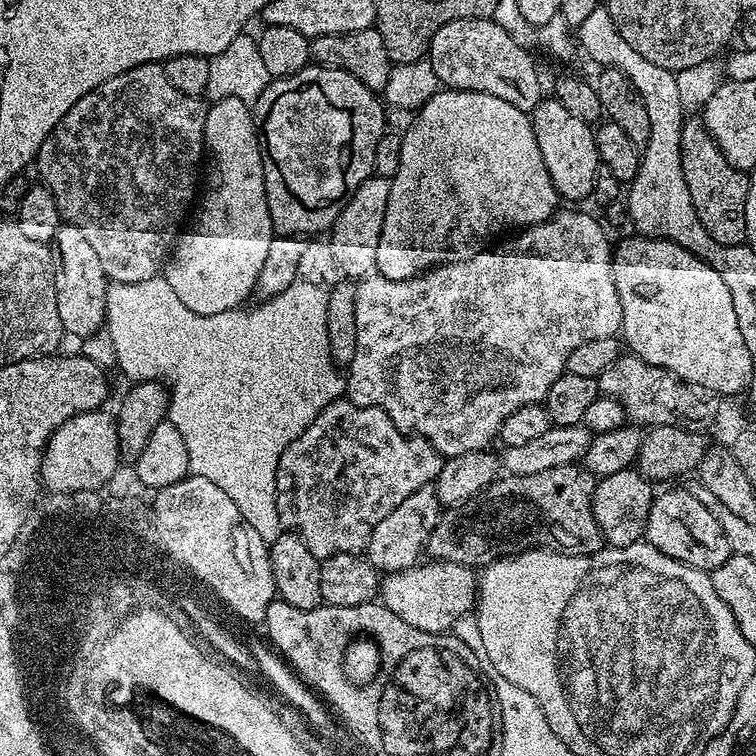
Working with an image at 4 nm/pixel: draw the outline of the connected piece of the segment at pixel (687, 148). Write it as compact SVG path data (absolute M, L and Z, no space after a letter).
M692 114L687 117L682 126L682 178L686 178L686 190L690 190L690 202L694 202L694 210L698 210L698 219L706 226L706 234L714 238L722 246L734 246L747 241L746 234L746 198L748 197L748 176L740 172L730 162L726 162L726 154L714 142L710 130L706 130L703 119Z

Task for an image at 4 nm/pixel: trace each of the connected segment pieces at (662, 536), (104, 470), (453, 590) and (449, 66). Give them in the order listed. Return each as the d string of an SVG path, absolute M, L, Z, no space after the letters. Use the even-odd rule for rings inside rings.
M687 487L672 488L653 499L644 534L647 543L654 545L662 554L701 568L706 573L722 566L722 562L733 555L730 542L726 542L726 534L722 534L722 526L718 526L718 518L714 518L714 514L710 514L710 510L706 510L706 506L702 506Z
M97 410L78 414L62 426L58 426L56 433L48 439L48 445L44 448L44 460L40 464L40 478L43 487L49 488L49 493L55 494L67 489L92 489L93 485L100 484L101 481L117 475L116 467L121 467L122 461L120 459L116 422L111 415L108 417L106 413L107 411Z
M421 562L401 572L387 573L380 581L378 596L402 622L410 622L410 626L423 632L444 634L477 607L478 576L468 565L458 562Z
M466 18L446 22L446 26L434 34L426 59L445 89L494 94L494 98L502 98L502 102L510 102L510 106L531 113L542 99L540 72L532 56L529 49L519 45L492 18Z

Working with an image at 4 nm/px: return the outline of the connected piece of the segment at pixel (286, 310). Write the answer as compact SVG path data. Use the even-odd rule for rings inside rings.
M160 276L150 278L146 282L126 282L118 284L109 283L106 294L106 331L110 342L114 342L114 354L116 355L115 367L120 368L122 375L128 382L159 382L170 386L168 393L168 418L174 426L178 426L178 434L182 434L182 442L186 442L186 454L188 455L188 471L191 475L210 478L214 486L226 490L238 506L242 518L266 541L271 542L279 538L282 525L278 518L278 502L276 501L276 475L278 474L278 458L282 458L282 450L326 410L336 400L341 399L346 392L346 376L343 371L332 361L330 354L330 338L326 334L326 302L328 301L328 289L322 286L314 286L311 282L296 279L282 294L272 296L270 299L257 303L257 308L244 312L240 308L231 308L222 314L194 314L194 310L188 309L178 299L178 294L170 290L170 282Z

